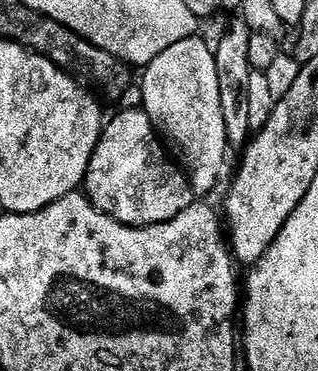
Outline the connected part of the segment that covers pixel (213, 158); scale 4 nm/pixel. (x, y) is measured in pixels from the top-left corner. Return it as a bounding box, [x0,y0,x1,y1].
[141,38,229,197]

